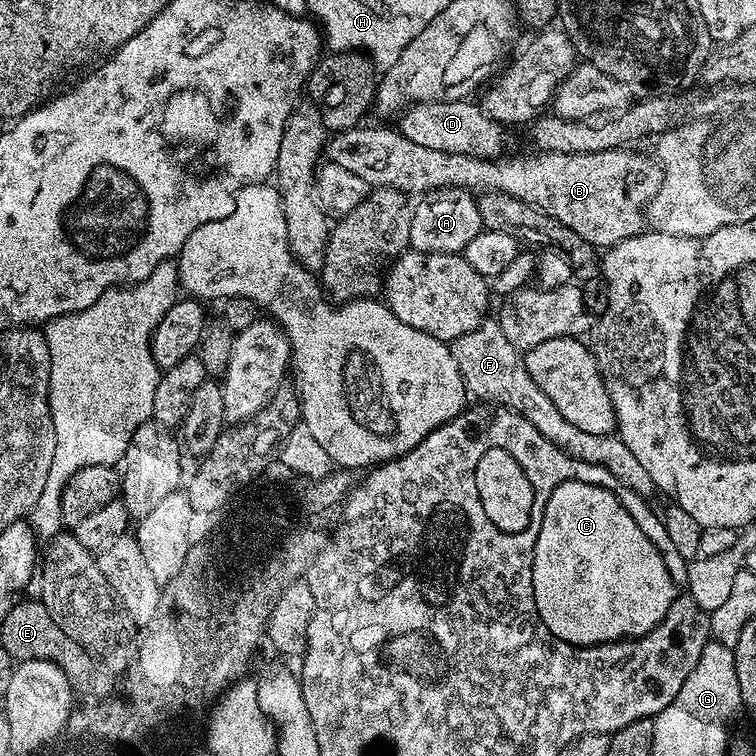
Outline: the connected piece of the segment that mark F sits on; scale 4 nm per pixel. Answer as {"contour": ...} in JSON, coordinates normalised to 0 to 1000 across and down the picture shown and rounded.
{"contour":[[[651,421],[642,422],[640,427],[622,437],[622,442],[611,442],[611,447],[597,451],[595,459],[601,479],[606,479],[606,489],[614,501],[614,512],[623,522],[626,519],[631,524],[631,530],[673,540],[690,548],[690,553],[706,558],[712,570],[728,579],[728,585],[733,585],[733,590],[742,593],[750,603],[758,603],[770,611],[795,614],[802,622],[807,622],[807,627],[812,627],[812,632],[817,632],[817,638],[833,643],[845,656],[857,659],[861,657],[861,651],[869,649],[866,638],[860,632],[860,627],[854,627],[849,611],[839,606],[833,590],[828,590],[828,585],[823,585],[819,575],[775,574],[775,569],[754,563],[754,558],[749,558],[743,548],[738,548],[733,532],[728,532],[728,526],[722,526],[722,521],[712,516],[706,500],[701,500],[692,470],[676,455],[673,447],[669,447],[657,425],[651,425]]]}

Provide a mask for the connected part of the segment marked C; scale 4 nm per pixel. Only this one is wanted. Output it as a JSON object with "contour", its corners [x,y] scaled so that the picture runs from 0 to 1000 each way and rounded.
{"contour":[[[758,635],[738,642],[722,664],[704,739],[704,774],[720,829],[734,845],[767,856],[853,841],[878,821],[897,787],[897,774],[886,765],[876,733],[849,706],[844,690],[833,685],[828,669],[807,648],[796,648],[796,643]]]}

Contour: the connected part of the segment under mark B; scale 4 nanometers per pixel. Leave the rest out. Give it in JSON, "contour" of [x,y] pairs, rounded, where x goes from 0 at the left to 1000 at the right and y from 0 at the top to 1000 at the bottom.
{"contour":[[[481,168],[443,176],[433,187],[431,206],[438,216],[474,230],[492,249],[520,249],[541,257],[573,254],[577,249],[635,249],[636,255],[672,257],[743,294],[743,299],[775,315],[788,331],[811,328],[817,320],[853,306],[857,269],[870,257],[878,234],[861,205],[851,206],[829,194],[770,204],[722,201],[639,212],[614,204],[590,204],[590,198],[569,198],[553,188],[542,188],[522,168]]]}

